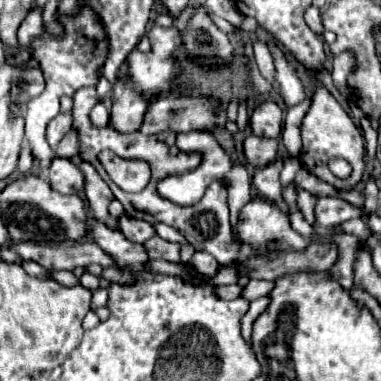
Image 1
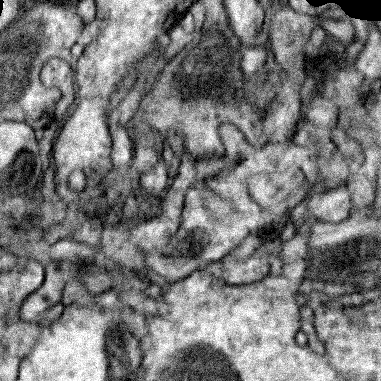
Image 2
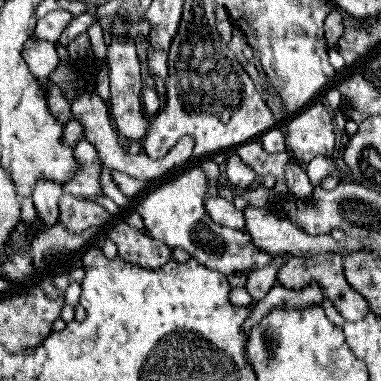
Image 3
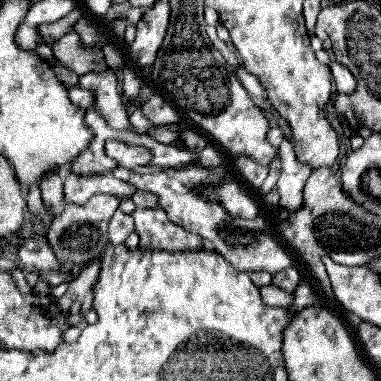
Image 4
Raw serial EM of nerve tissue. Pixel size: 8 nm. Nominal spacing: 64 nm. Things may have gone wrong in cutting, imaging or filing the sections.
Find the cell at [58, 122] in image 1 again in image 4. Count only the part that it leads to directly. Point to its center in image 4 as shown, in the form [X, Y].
[82, 97]

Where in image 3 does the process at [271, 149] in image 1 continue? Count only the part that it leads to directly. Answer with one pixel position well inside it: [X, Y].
[240, 176]

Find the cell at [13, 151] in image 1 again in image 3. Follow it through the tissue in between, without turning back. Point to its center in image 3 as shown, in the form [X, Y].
[0, 212]

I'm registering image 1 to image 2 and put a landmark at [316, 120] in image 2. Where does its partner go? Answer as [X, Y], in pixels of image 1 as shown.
[92, 100]

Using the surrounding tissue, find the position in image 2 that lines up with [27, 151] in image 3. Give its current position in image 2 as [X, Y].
[379, 156]

